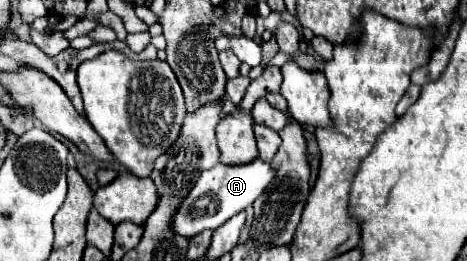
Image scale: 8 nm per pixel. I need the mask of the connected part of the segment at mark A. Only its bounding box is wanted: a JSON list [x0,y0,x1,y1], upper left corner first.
[172,157,276,237]

